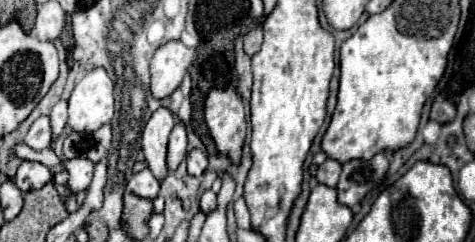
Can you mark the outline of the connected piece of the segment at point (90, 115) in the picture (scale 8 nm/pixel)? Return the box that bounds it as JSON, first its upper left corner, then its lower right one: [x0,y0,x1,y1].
[68,67,114,133]

